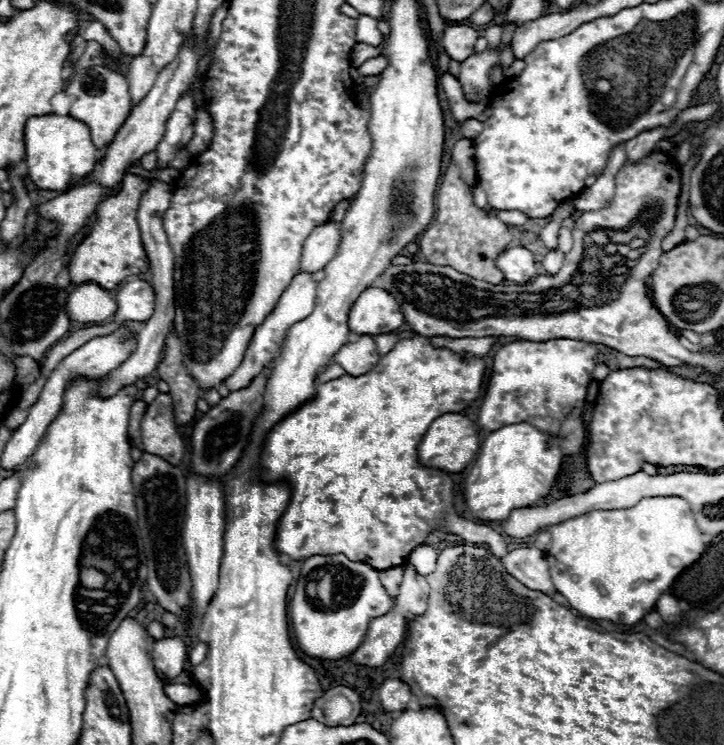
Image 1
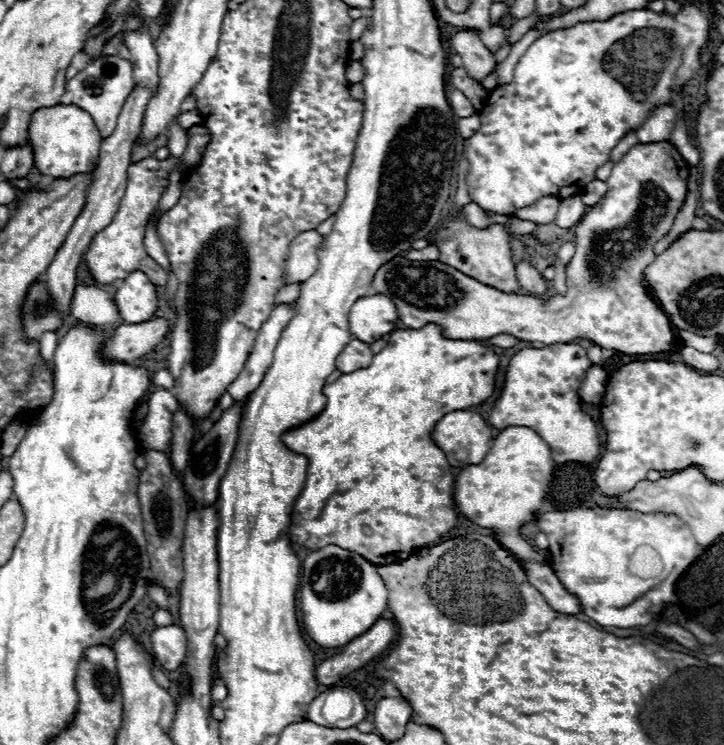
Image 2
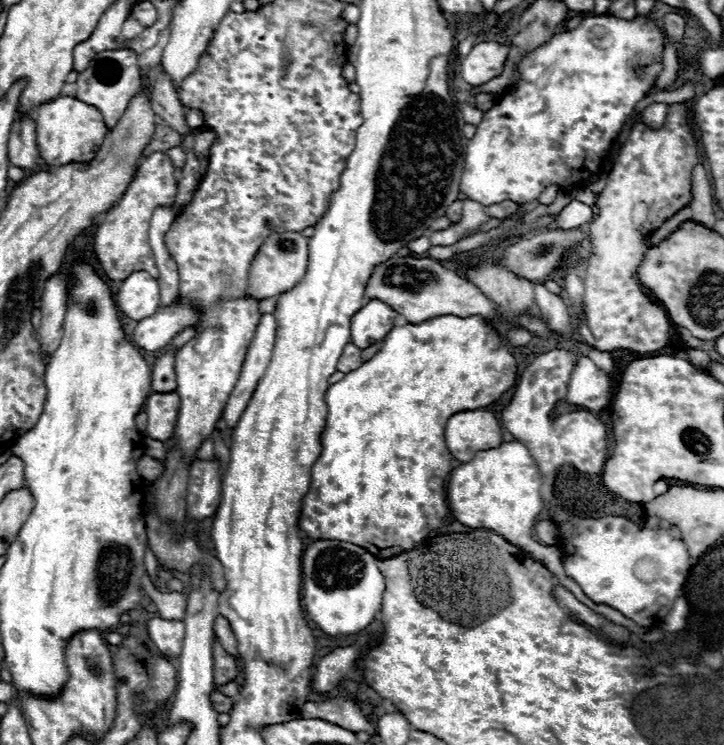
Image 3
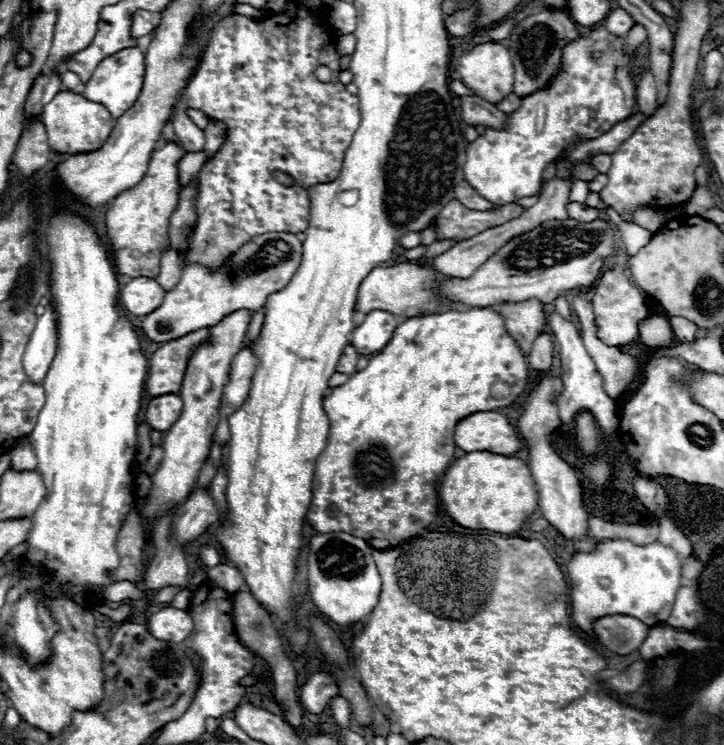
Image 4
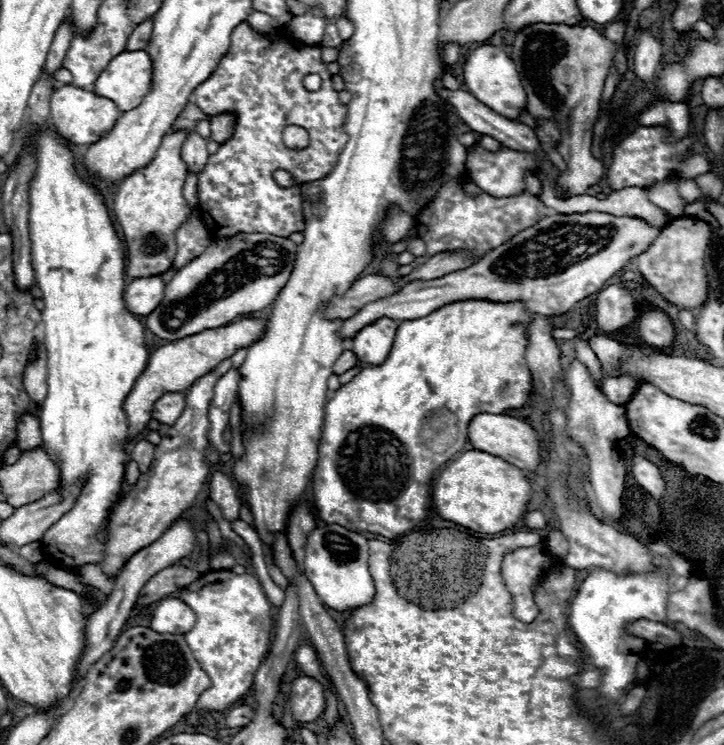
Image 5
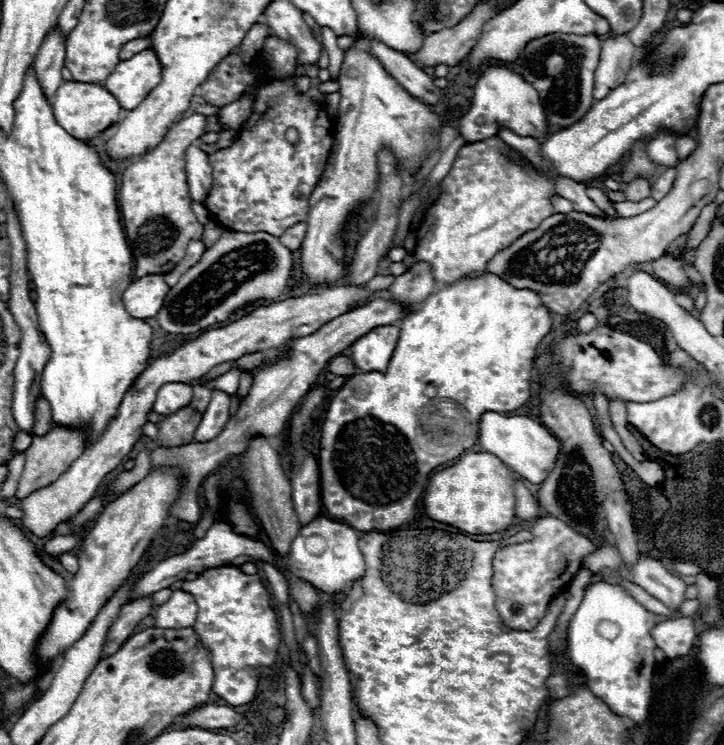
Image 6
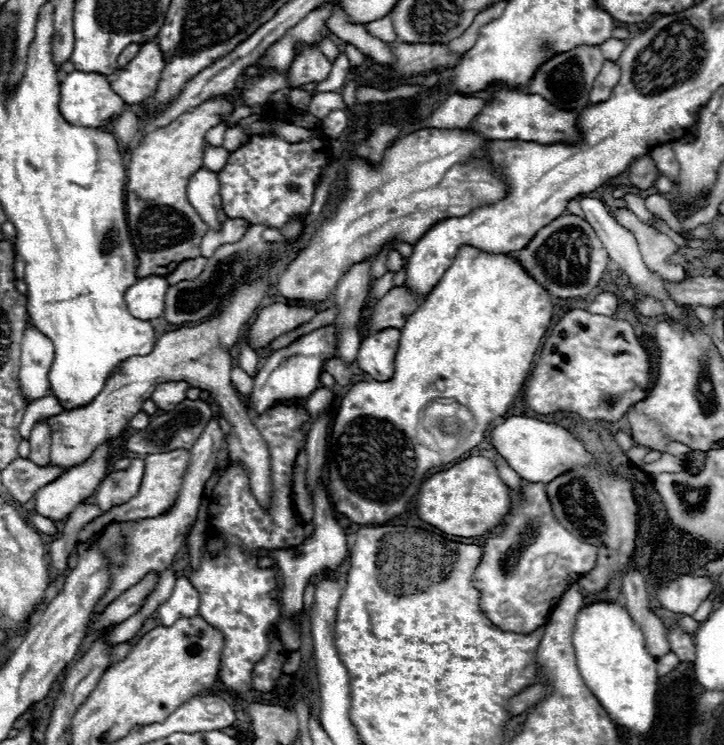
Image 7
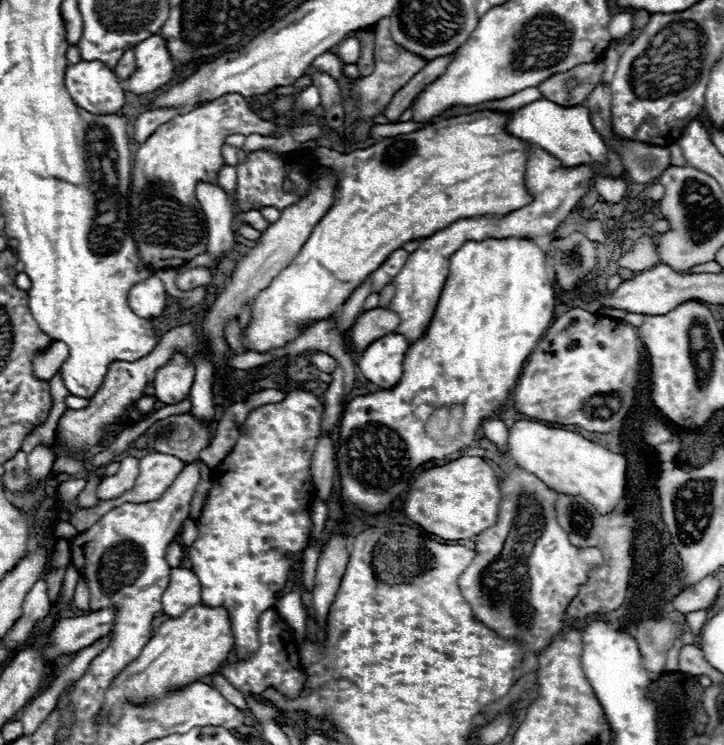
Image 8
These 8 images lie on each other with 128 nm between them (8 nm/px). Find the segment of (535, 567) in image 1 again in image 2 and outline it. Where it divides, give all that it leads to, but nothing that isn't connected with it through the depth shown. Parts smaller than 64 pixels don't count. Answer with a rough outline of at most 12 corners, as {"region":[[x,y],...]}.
{"region":[[524,562],[530,584],[556,612],[582,612],[550,566]]}

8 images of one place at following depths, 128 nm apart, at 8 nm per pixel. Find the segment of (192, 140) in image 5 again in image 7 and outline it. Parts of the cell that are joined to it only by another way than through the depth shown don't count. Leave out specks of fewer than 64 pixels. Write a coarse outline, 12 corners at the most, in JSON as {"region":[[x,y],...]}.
{"region":[[200,168],[188,182],[188,200],[210,230],[228,220],[220,182]]}

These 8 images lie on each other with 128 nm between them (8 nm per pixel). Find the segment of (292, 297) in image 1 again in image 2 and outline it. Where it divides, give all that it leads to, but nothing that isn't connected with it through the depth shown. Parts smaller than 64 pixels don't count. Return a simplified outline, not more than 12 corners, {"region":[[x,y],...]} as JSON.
{"region":[[280,304],[256,336],[242,372],[228,386],[234,400],[246,400],[272,364],[276,342],[292,316]]}

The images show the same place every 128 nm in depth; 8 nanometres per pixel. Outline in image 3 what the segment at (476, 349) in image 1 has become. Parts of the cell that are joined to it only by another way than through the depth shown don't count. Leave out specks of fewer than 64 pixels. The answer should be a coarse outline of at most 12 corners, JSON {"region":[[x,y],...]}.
{"region":[[510,330],[504,336],[510,344],[524,346],[532,340],[526,330]]}

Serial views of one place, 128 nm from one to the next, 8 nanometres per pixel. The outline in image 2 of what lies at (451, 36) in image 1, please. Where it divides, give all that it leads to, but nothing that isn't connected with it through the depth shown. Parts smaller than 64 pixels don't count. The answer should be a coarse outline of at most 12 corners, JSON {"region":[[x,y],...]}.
{"region":[[474,30],[456,32],[450,46],[470,78],[482,82],[496,68]]}

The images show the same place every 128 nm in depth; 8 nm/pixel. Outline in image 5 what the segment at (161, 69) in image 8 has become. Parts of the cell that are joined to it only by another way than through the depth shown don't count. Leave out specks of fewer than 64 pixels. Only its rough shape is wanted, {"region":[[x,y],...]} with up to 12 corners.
{"region":[[146,50],[122,52],[94,84],[122,112],[152,84]]}

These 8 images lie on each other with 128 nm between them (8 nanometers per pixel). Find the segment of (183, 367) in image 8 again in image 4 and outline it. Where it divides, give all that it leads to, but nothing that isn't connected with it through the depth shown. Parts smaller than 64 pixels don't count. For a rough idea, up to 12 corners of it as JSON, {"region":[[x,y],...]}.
{"region":[[178,394],[148,402],[146,422],[166,432],[182,412]]}

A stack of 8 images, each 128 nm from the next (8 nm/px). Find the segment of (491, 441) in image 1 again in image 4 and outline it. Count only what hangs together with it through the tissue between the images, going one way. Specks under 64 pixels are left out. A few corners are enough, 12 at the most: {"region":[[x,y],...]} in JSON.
{"region":[[466,452],[444,472],[464,528],[514,534],[538,508],[520,458]]}

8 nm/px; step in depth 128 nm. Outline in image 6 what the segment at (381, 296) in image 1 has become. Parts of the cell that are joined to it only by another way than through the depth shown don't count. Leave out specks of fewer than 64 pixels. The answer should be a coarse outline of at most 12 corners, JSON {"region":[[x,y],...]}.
{"region":[[398,326],[360,336],[352,360],[368,372],[386,372]]}

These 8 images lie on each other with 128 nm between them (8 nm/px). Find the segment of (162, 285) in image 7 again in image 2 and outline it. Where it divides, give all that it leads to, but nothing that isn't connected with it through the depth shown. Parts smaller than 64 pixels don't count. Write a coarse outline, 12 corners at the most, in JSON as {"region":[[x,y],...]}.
{"region":[[130,272],[114,302],[124,322],[150,320],[158,308],[156,286]]}

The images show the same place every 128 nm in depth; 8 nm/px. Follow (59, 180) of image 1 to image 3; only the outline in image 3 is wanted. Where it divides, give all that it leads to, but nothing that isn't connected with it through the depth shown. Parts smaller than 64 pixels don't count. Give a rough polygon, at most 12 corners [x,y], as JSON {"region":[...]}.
{"region":[[72,96],[40,104],[36,144],[50,166],[88,162],[108,126]]}

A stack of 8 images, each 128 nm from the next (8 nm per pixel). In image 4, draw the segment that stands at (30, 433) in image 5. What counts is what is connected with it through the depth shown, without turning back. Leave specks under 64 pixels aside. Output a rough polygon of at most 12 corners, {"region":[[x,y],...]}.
{"region":[[22,438],[10,450],[10,468],[36,468],[32,444]]}

